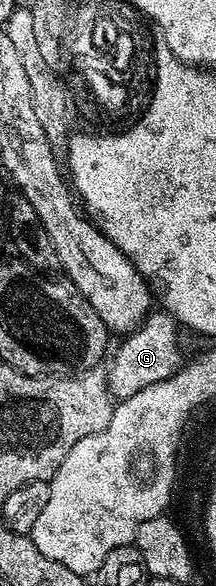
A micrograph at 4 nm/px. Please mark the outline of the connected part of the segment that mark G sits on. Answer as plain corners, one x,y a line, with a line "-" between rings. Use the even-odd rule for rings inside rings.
164,310
150,311
144,324
137,331
124,337
121,349
112,353
108,361
107,387
114,401
120,402
131,398
131,394
139,394
139,390
147,390
147,386
155,386
155,382
163,382
175,375
182,367
181,344
177,341
179,325

